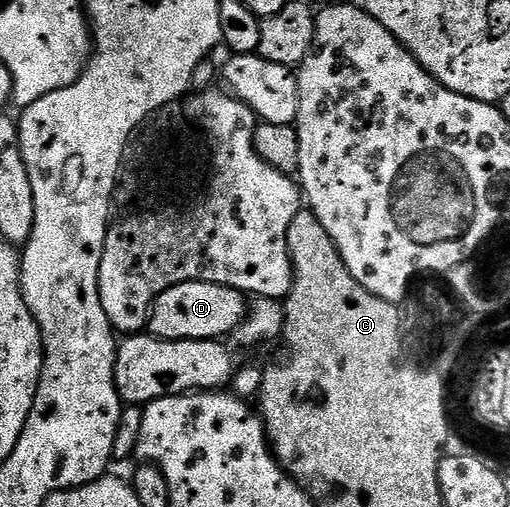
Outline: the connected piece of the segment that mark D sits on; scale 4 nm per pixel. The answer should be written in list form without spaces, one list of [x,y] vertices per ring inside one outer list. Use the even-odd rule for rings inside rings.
[[[187,282],[159,294],[149,309],[148,331],[158,340],[217,340],[236,333],[247,315],[247,300],[234,288],[207,282]]]

